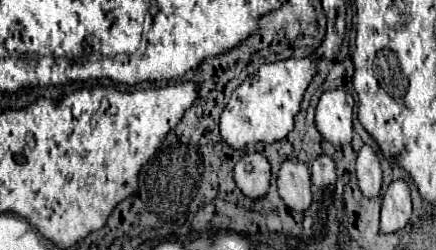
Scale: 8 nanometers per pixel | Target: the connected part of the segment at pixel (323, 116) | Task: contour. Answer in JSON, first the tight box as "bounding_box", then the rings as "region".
{"bounding_box":[315,89,353,145],"region":[[[341,89],[325,91],[315,109],[315,127],[333,145],[347,145],[353,137],[353,97]]]}

